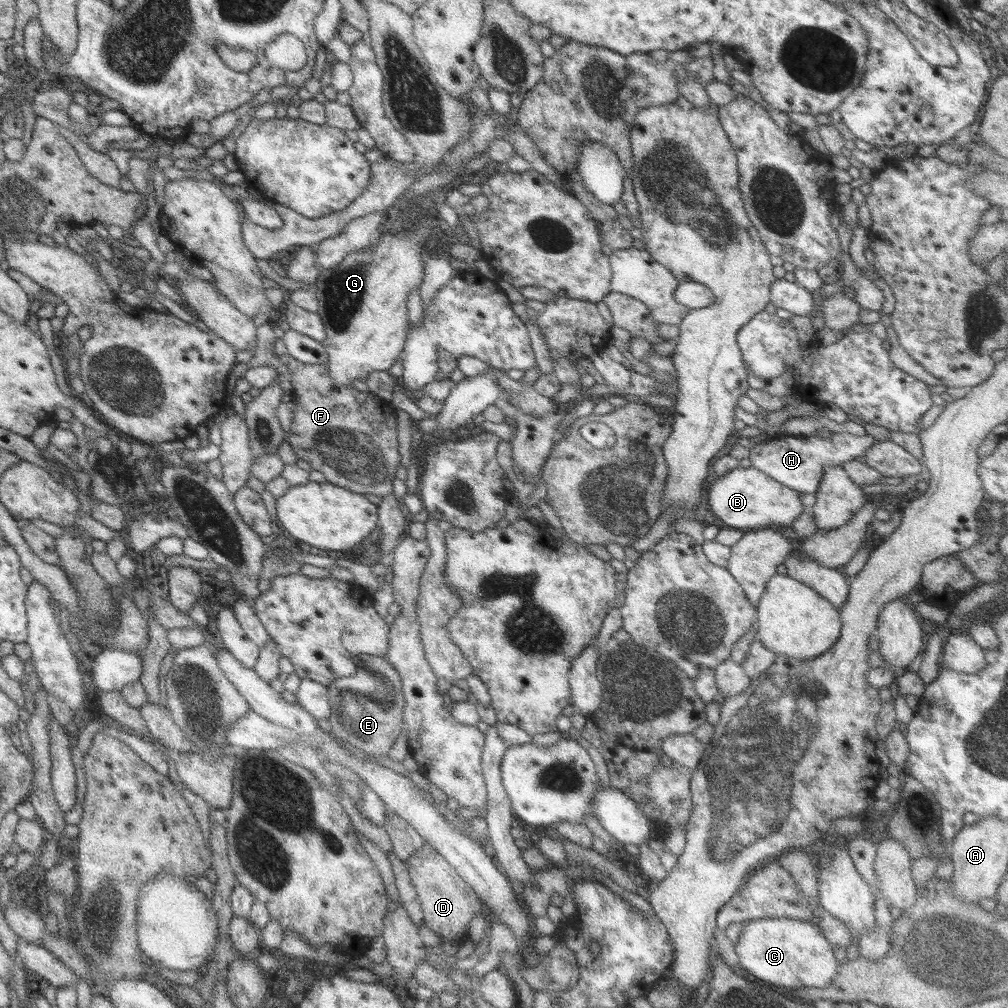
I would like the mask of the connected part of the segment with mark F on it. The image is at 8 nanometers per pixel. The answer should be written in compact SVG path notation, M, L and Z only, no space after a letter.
M279 340L273 344L273 354L285 365L290 374L290 384L295 397L291 408L291 426L285 440L295 453L300 464L307 469L317 470L329 483L349 492L374 494L381 498L391 492L391 481L395 479L395 468L399 465L397 453L396 418L390 404L371 393L334 384L329 378L328 368L323 364L302 364L282 352Z

